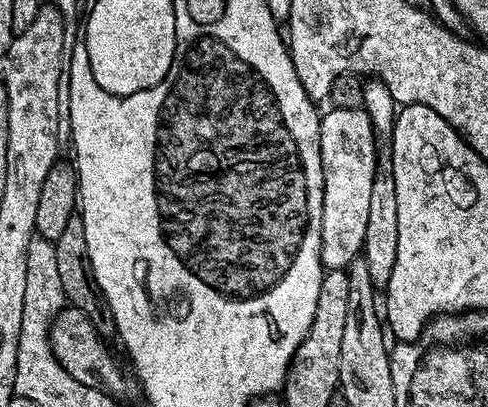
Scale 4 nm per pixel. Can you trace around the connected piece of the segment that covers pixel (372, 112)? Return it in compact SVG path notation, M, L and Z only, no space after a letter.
M369 80L363 88L363 109L370 117L377 142L377 171L372 181L371 205L367 215L367 236L361 249L371 274L371 284L384 288L391 280L391 268L395 268L395 255L399 252L399 204L395 197L393 175L393 125L397 119L398 103L393 101L387 84L380 80Z

